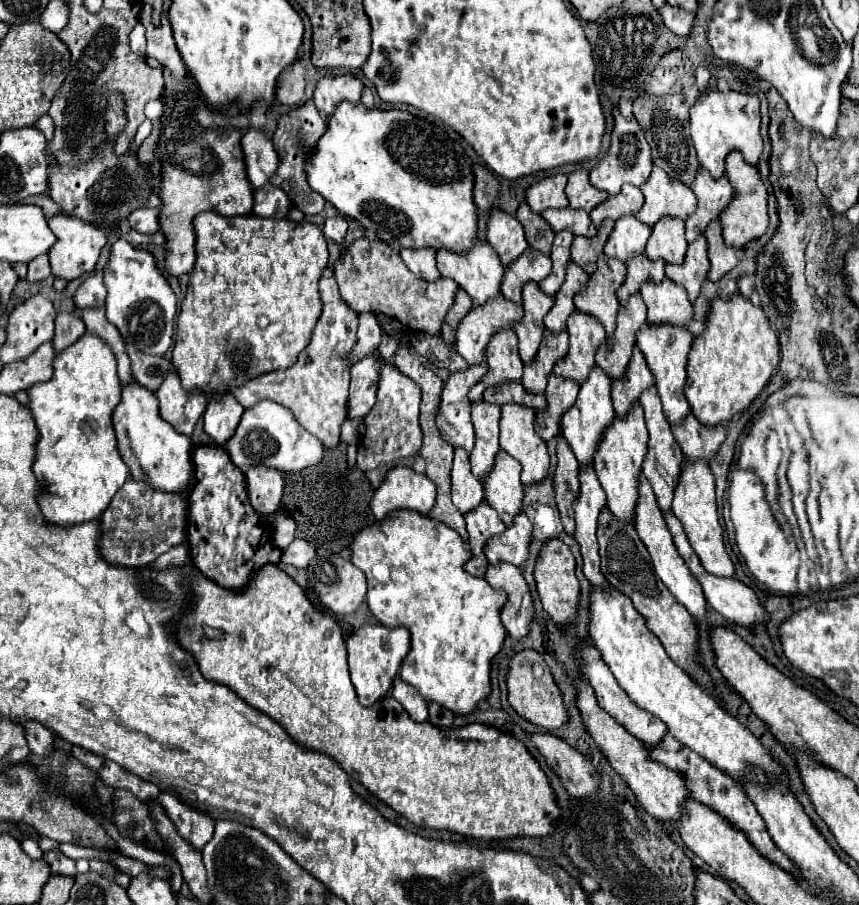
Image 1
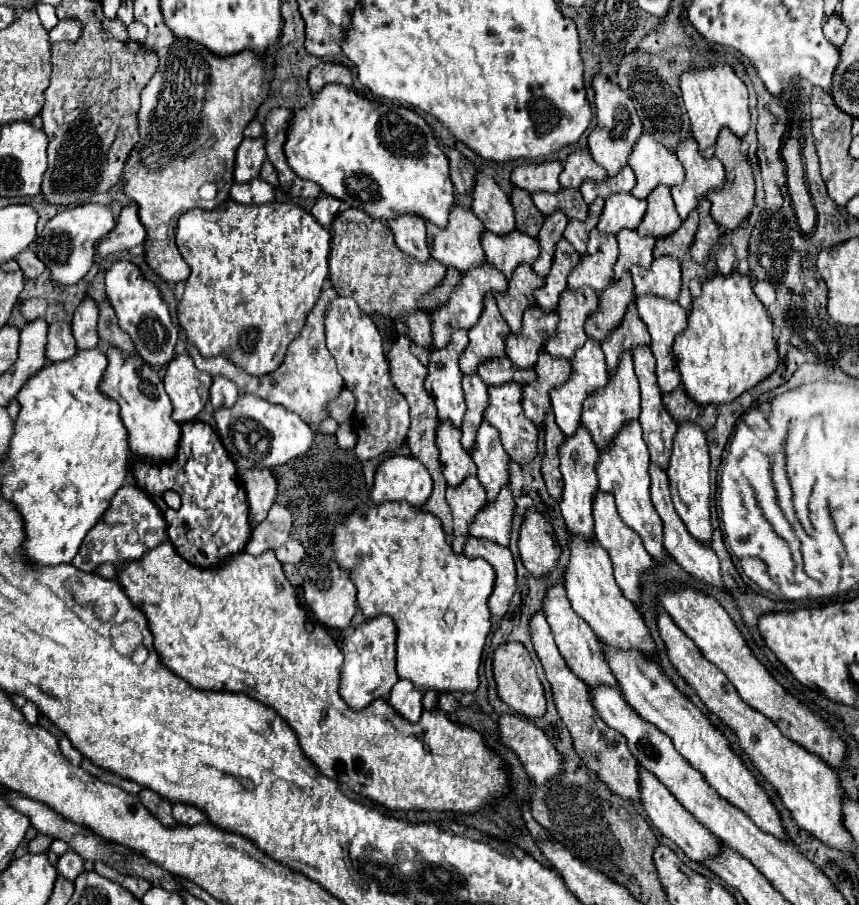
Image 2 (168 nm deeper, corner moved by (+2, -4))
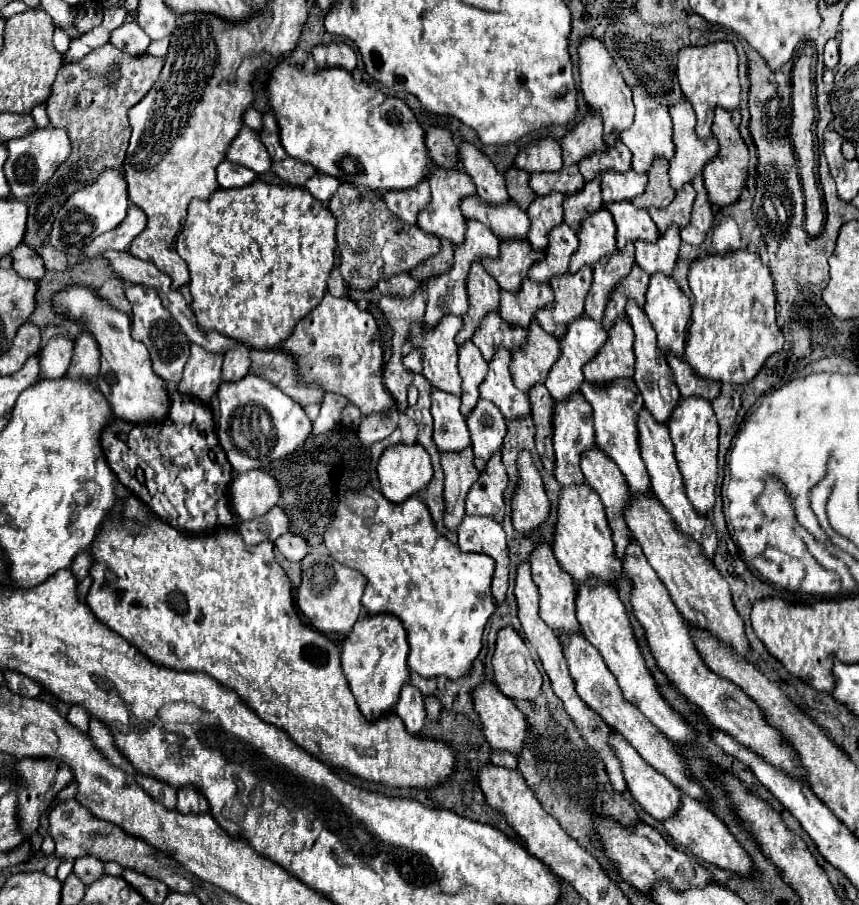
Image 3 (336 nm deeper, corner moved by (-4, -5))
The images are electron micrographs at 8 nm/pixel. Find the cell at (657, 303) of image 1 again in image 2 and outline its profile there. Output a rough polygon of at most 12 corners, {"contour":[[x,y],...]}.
{"contour":[[656,258],[650,270],[634,266],[636,296],[672,302],[682,278],[674,258]]}

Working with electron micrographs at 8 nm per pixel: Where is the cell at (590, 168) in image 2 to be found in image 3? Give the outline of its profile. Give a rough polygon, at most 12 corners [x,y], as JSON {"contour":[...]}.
{"contour":[[592,113],[562,139],[564,165],[604,151],[602,121]]}

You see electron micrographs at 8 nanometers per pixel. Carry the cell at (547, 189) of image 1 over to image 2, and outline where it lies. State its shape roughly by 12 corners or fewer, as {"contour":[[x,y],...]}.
{"contour":[[560,162],[514,168],[512,184],[534,194],[560,190]]}

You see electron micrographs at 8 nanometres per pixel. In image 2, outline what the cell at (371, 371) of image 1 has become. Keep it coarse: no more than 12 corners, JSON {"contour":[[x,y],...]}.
{"contour":[[344,388],[330,404],[336,422],[350,422],[354,414],[354,394]]}

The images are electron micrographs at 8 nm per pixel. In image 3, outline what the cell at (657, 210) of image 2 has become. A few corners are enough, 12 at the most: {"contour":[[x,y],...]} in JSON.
{"contour":[[656,157],[648,185],[632,203],[640,209],[666,207],[674,199],[668,161]]}

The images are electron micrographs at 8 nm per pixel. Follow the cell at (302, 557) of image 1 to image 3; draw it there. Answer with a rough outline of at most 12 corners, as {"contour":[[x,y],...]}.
{"contour":[[286,533],[274,545],[288,561],[300,563],[310,551],[300,535]]}

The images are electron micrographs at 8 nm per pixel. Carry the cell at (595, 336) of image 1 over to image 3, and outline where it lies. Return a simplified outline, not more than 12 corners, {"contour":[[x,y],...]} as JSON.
{"contour":[[592,267],[550,281],[554,301],[534,315],[560,337],[584,313]]}

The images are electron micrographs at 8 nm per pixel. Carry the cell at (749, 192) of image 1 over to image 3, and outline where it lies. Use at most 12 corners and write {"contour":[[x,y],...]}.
{"contour":[[716,109],[718,157],[704,165],[704,187],[716,207],[738,201],[748,147],[732,113]]}

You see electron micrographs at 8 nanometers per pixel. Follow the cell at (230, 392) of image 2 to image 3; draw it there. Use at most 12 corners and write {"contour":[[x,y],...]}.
{"contour":[[238,343],[224,353],[224,381],[250,371],[250,345]]}

